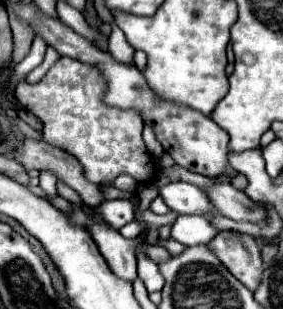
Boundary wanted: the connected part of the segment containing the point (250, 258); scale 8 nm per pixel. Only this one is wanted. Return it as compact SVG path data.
M219 231L207 245L233 277L255 291L263 273L263 263L259 245L253 237L235 231Z

